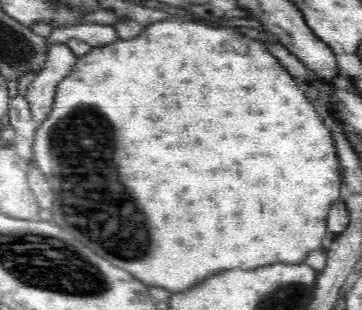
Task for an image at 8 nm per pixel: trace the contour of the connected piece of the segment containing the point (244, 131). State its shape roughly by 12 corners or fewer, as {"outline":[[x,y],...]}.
{"outline":[[181,18],[78,57],[51,222],[147,287],[324,250],[331,130]]}

